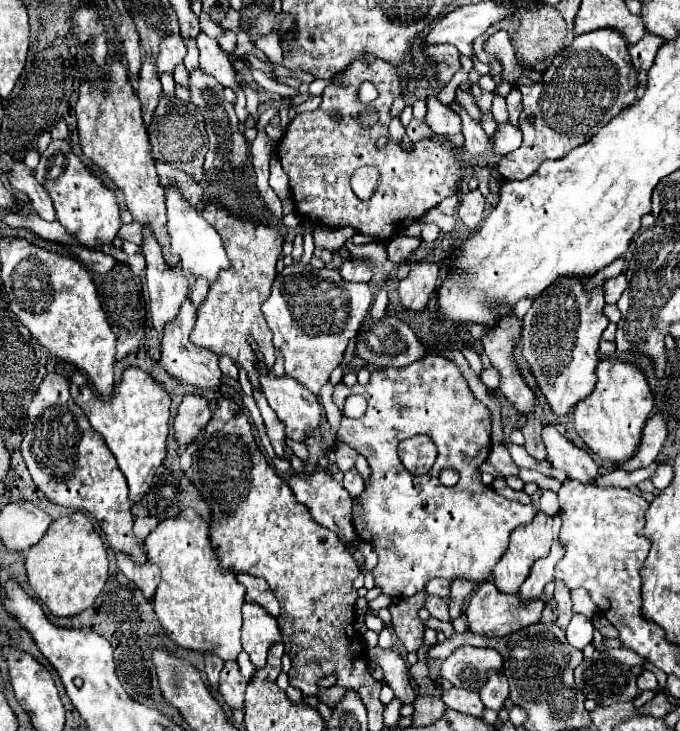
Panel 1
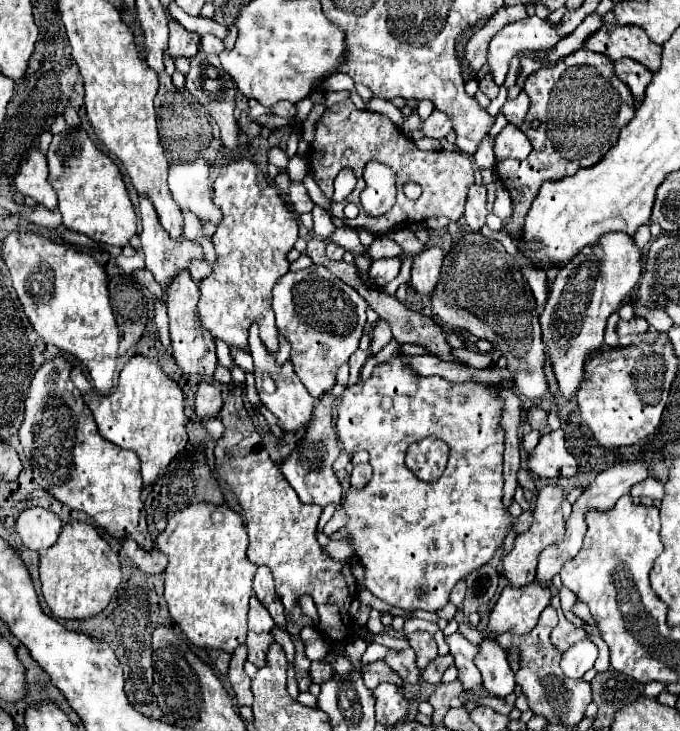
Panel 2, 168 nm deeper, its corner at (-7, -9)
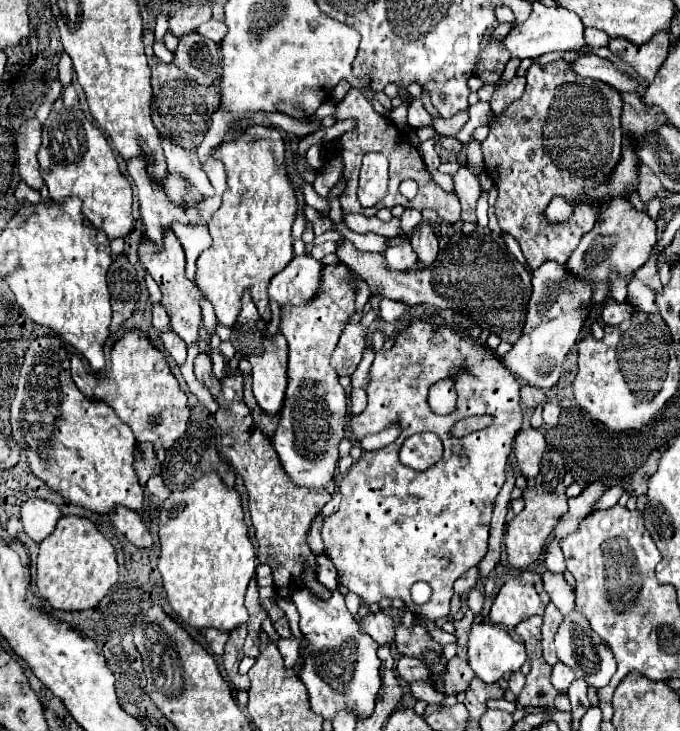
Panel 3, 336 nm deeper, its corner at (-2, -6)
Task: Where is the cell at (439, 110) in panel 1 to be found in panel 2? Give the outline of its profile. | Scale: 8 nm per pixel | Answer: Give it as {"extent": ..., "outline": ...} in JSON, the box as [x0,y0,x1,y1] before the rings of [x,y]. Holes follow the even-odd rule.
{"extent":[423,111,451,139],"outline":[[[433,111],[425,123],[423,123],[423,133],[425,137],[433,137],[433,139],[443,139],[447,137],[447,133],[451,131],[451,123],[449,117],[441,111]]]}

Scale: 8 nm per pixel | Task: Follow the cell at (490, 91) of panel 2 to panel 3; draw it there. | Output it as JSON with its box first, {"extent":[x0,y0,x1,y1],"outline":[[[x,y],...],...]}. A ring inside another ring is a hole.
{"extent":[476,36,508,84],"outline":[[[488,36],[482,44],[482,54],[480,60],[476,64],[476,76],[484,82],[484,84],[496,84],[500,74],[504,72],[504,66],[508,62],[508,52],[502,48],[500,42],[490,42]]]}

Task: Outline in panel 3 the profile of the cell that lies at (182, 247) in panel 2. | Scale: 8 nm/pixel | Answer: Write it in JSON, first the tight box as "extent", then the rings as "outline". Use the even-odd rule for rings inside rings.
{"extent":[128,158,188,246],"outline":[[[134,158],[128,162],[128,174],[132,176],[136,188],[138,188],[138,200],[140,200],[140,218],[144,224],[144,236],[154,246],[162,246],[164,232],[174,224],[182,222],[188,224],[188,218],[182,208],[174,206],[162,188],[156,188],[152,184],[152,178],[146,172],[146,162],[142,158]]]}

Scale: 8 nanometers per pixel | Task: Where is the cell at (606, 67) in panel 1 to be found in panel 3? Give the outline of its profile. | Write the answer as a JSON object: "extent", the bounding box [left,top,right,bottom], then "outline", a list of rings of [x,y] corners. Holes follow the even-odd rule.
{"extent":[482,60,624,270],"outline":[[[556,60],[548,64],[532,64],[526,72],[526,90],[522,98],[512,102],[508,110],[496,122],[490,124],[490,134],[482,142],[482,154],[486,174],[498,188],[494,214],[498,218],[500,228],[520,242],[530,270],[540,268],[548,260],[564,264],[572,250],[578,246],[580,238],[588,230],[592,230],[594,222],[598,220],[600,210],[590,202],[576,206],[574,216],[562,224],[548,224],[542,218],[542,210],[546,208],[544,204],[548,204],[550,198],[556,194],[568,200],[578,200],[586,196],[586,190],[606,180],[606,176],[612,172],[620,158],[620,146],[624,140],[620,128],[620,112],[622,102],[620,92],[616,88],[612,88],[606,82],[578,76],[570,62]]]}

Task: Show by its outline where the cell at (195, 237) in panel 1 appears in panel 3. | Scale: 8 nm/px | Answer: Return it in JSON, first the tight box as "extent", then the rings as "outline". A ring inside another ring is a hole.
{"extent":[162,140,214,196],"outline":[[[162,140],[162,148],[164,148],[164,156],[168,162],[170,174],[182,176],[184,182],[188,186],[196,188],[200,194],[214,196],[214,188],[212,188],[208,176],[202,172],[194,150],[184,150],[184,148],[172,144],[170,140]]]}

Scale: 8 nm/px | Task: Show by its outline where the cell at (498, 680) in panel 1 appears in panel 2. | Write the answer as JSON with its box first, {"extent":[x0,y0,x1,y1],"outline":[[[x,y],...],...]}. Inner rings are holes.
{"extent":[475,637,515,697],"outline":[[[485,637],[479,645],[475,665],[481,671],[483,687],[497,697],[505,697],[515,689],[515,673],[511,671],[507,651],[491,637]]]}

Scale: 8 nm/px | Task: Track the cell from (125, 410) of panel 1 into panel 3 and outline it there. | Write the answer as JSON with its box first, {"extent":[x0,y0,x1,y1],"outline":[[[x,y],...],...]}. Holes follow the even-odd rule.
{"extent":[72,332,188,452],"outline":[[[128,332],[110,352],[110,368],[96,374],[84,366],[82,358],[72,356],[72,378],[88,400],[104,402],[114,408],[116,416],[128,424],[134,432],[136,442],[152,442],[158,452],[172,448],[172,444],[186,432],[188,424],[188,396],[180,390],[178,380],[168,368],[168,362],[160,350],[140,332]]]}

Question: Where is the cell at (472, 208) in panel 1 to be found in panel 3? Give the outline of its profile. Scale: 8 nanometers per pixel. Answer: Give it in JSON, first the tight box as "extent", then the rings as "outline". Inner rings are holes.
{"extent":[454,166,480,222],"outline":[[[462,166],[454,174],[454,190],[462,204],[462,220],[476,222],[476,200],[480,196],[480,182],[466,166]]]}

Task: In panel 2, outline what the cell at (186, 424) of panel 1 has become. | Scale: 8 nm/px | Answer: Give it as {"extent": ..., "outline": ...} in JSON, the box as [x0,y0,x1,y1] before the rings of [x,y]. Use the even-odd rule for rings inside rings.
{"extent":[195,381,223,419],"outline":[[[201,381],[197,387],[197,395],[195,395],[195,413],[199,415],[199,419],[217,417],[221,411],[221,405],[223,405],[221,389],[213,383]]]}

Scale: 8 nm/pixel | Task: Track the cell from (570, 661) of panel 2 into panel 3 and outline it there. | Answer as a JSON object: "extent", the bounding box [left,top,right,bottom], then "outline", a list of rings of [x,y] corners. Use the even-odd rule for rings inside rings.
{"extent":[552,662,574,692],"outline":[[[556,662],[554,668],[552,668],[552,684],[554,684],[554,688],[566,692],[572,682],[574,682],[572,670],[568,666],[564,666],[562,662]]]}

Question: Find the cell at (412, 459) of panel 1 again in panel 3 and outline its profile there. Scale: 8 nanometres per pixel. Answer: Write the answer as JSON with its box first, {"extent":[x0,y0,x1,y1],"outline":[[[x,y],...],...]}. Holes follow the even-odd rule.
{"extent":[400,434,442,470],"outline":[[[414,434],[400,448],[400,462],[412,470],[428,470],[442,458],[442,442],[436,434]]]}

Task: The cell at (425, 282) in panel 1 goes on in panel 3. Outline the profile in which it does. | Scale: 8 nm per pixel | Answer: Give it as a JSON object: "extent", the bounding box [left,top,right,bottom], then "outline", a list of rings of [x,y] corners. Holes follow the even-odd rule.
{"extent":[412,222,438,268],"outline":[[[422,222],[414,232],[412,232],[412,248],[418,256],[418,262],[422,268],[428,268],[428,264],[432,264],[432,260],[436,260],[438,256],[438,236],[434,232],[432,226],[428,226],[426,222]]]}

